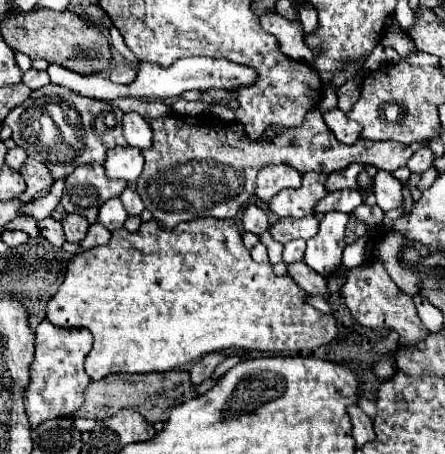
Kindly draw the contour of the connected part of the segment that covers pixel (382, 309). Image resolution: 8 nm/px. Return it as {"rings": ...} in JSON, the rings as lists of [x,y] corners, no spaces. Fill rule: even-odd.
{"rings":[[[373,257],[365,261],[365,265],[359,267],[341,267],[345,271],[345,283],[341,285],[341,295],[345,297],[345,303],[351,311],[351,315],[363,325],[371,329],[391,329],[399,333],[399,345],[413,345],[417,341],[423,341],[429,335],[429,329],[423,327],[417,309],[413,305],[413,297],[405,295],[389,277],[387,269],[383,267],[379,257]]]}

